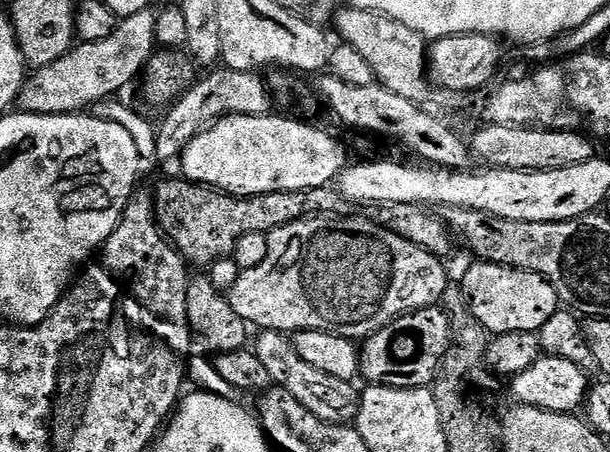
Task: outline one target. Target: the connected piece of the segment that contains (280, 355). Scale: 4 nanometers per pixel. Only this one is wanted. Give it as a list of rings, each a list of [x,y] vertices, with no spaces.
[[[265,330],[258,336],[259,339],[254,339],[253,351],[260,358],[261,364],[265,364],[265,369],[276,387],[289,392],[289,396],[305,404],[305,408],[309,408],[309,412],[313,412],[313,416],[323,422],[351,424],[356,421],[361,394],[358,389],[354,390],[356,387],[352,383],[337,380],[337,376],[329,376],[329,372],[320,372],[318,368],[305,364],[305,360],[301,360],[295,350],[294,341],[283,331]]]

